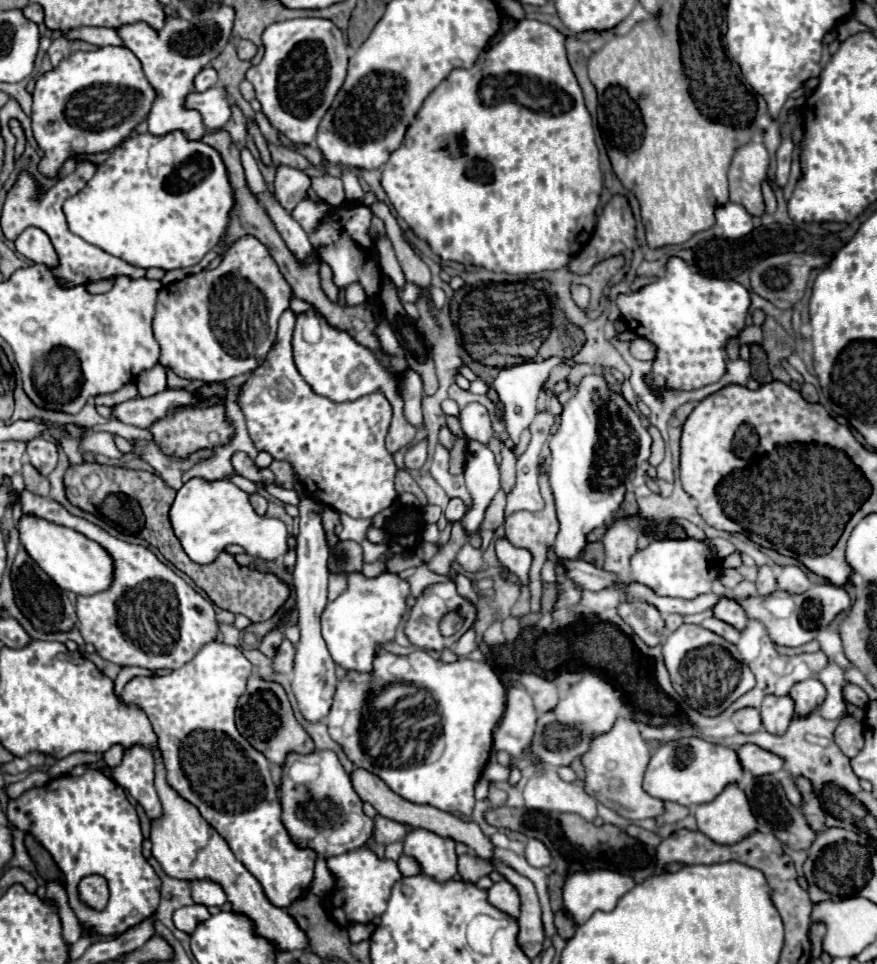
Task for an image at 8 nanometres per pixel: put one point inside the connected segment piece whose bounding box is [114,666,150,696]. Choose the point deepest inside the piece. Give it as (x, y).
(127, 672)

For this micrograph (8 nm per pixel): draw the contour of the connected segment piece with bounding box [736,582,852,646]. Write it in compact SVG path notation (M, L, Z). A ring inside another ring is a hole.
M830 582L814 584L802 594L776 590L768 596L748 596L748 598L736 600L736 602L746 610L748 618L764 622L772 642L780 644L780 646L802 646L810 640L814 640L818 630L826 628L840 612L846 612L852 606L846 590L840 586L834 586Z

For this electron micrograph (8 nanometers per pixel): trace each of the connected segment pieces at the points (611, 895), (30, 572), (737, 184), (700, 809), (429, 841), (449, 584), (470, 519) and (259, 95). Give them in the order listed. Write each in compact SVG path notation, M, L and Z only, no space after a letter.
M596 868L592 872L574 872L572 876L566 878L566 884L564 884L564 892L562 892L564 910L580 926L596 910L610 912L616 906L616 902L620 900L620 896L624 896L624 892L630 892L634 886L636 886L636 882L630 876L620 874L620 872L614 872L614 870L608 870L608 868Z
M22 548L18 550L16 560L12 564L12 588L14 588L16 606L36 630L50 634L50 632L68 632L76 628L78 616L74 610L74 602L70 600L70 592L56 586Z
M748 142L740 146L728 170L730 200L742 204L752 216L764 214L764 200L760 184L766 178L768 152L762 142Z
M728 784L716 800L696 806L694 816L698 830L718 844L736 844L756 832L756 818L738 784Z
M416 828L404 840L404 854L420 864L422 874L436 882L446 882L456 876L454 840L440 838L434 832Z
M452 580L428 586L412 606L404 628L412 646L420 650L434 650L434 652L442 652L450 648L456 642L456 636L444 638L438 630L438 622L444 614L452 610L460 610L464 606L472 608L470 602L458 596Z
M468 440L464 478L474 498L474 504L462 518L462 526L468 534L472 534L474 530L478 530L486 506L500 490L500 470L494 452L488 448L488 444L480 444L478 440Z
M296 18L276 22L264 30L262 44L264 56L260 64L248 68L246 72L246 80L252 82L256 90L256 100L262 104L262 114L290 142L314 142L316 128L346 78L348 54L340 28L336 28L336 24L332 24L326 18Z

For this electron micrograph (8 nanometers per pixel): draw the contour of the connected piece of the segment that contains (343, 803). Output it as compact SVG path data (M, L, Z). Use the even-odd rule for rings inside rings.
M314 750L310 754L290 752L282 764L280 784L282 822L298 848L310 848L316 854L330 858L356 848L362 848L374 832L374 820L364 814L362 800L352 788L352 780L338 756L332 750ZM292 766L308 766L308 782L292 778Z

